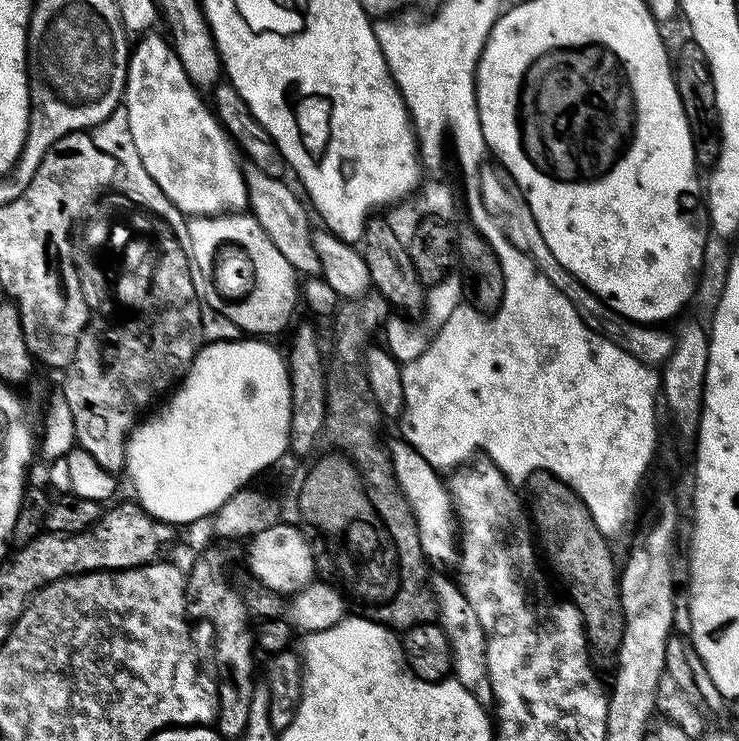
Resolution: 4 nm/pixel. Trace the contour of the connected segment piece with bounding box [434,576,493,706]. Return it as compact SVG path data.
M438 576L434 580L434 590L436 592L436 602L438 605L438 616L441 616L440 622L450 638L452 652L452 670L455 683L461 684L474 694L480 705L488 706L493 703L492 683L490 682L490 670L486 662L486 650L488 649L488 640L485 638L485 631L482 630L481 622L478 621L478 614L471 606L470 600L466 598L464 591L452 579L444 576Z

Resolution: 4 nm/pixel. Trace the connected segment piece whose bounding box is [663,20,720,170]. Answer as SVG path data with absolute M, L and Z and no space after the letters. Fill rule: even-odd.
M675 21L672 29L663 33L664 45L668 60L672 64L672 86L680 99L680 110L688 117L688 135L692 139L692 145L696 151L696 163L701 169L710 170L718 162L720 153L720 117L716 115L716 95L712 85L712 75L708 73L708 64L704 60L702 50L694 38L694 30L683 21Z

